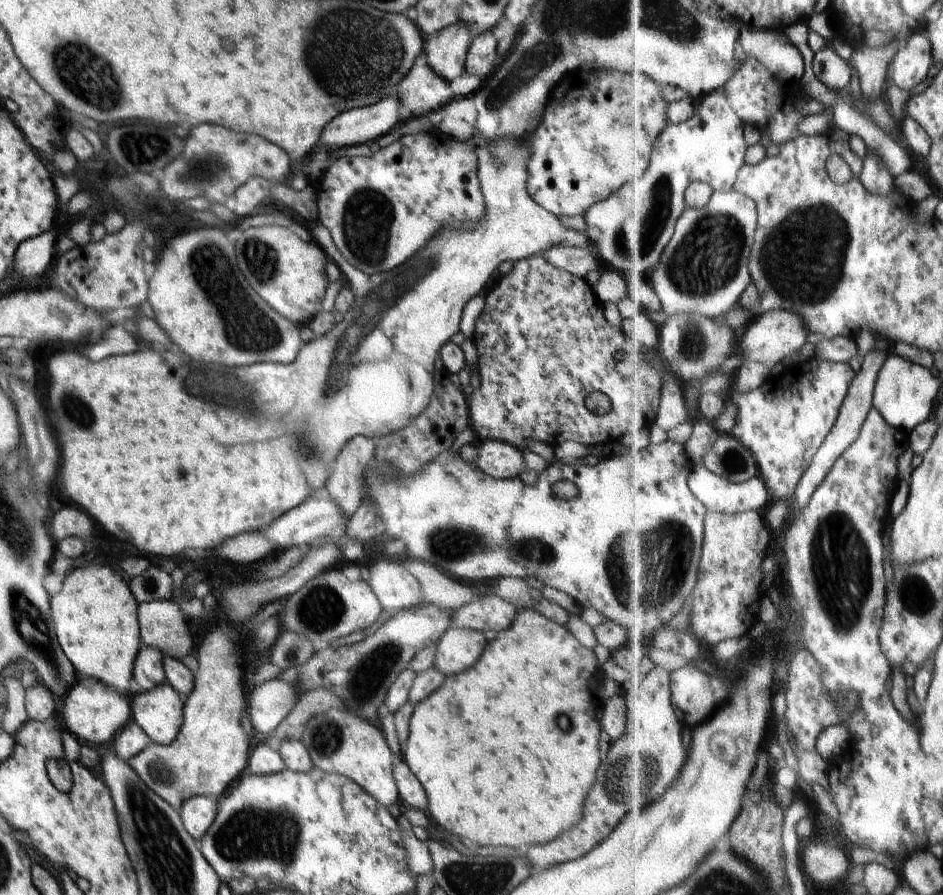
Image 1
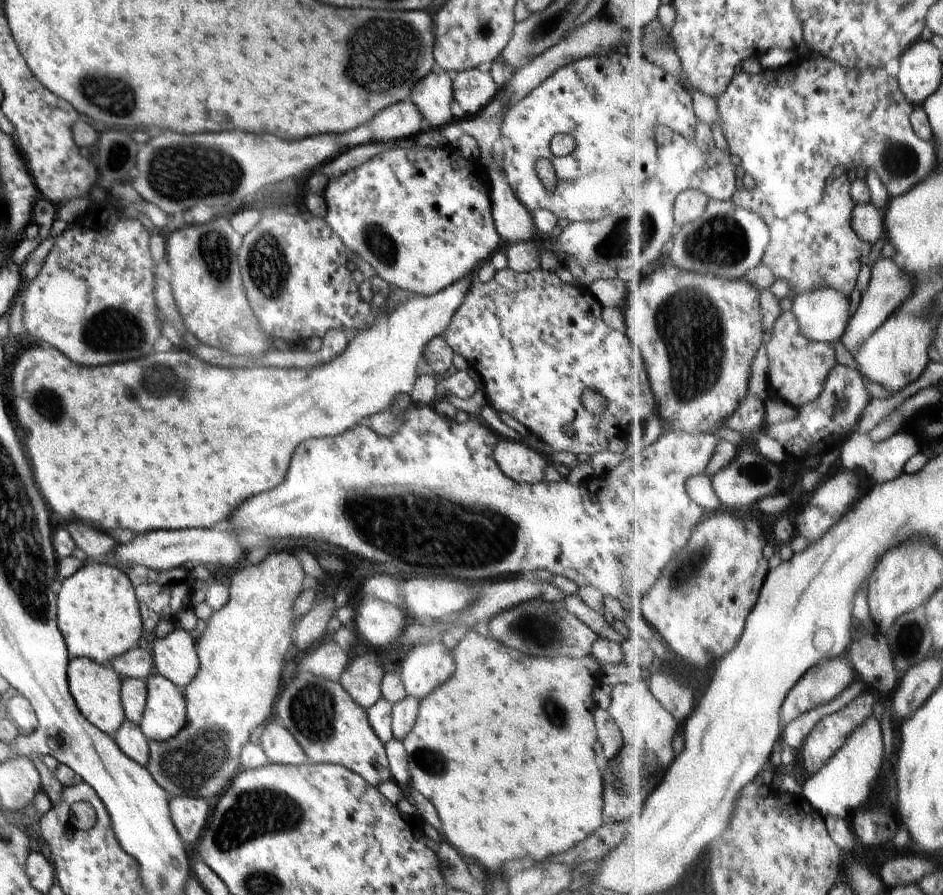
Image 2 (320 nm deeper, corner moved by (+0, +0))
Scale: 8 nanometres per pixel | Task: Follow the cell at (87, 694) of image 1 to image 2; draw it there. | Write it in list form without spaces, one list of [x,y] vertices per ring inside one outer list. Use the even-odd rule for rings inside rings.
[[[71,658],[67,666],[67,677],[69,691],[82,716],[102,732],[113,735],[125,719],[121,703],[121,676],[108,665],[85,658]]]

